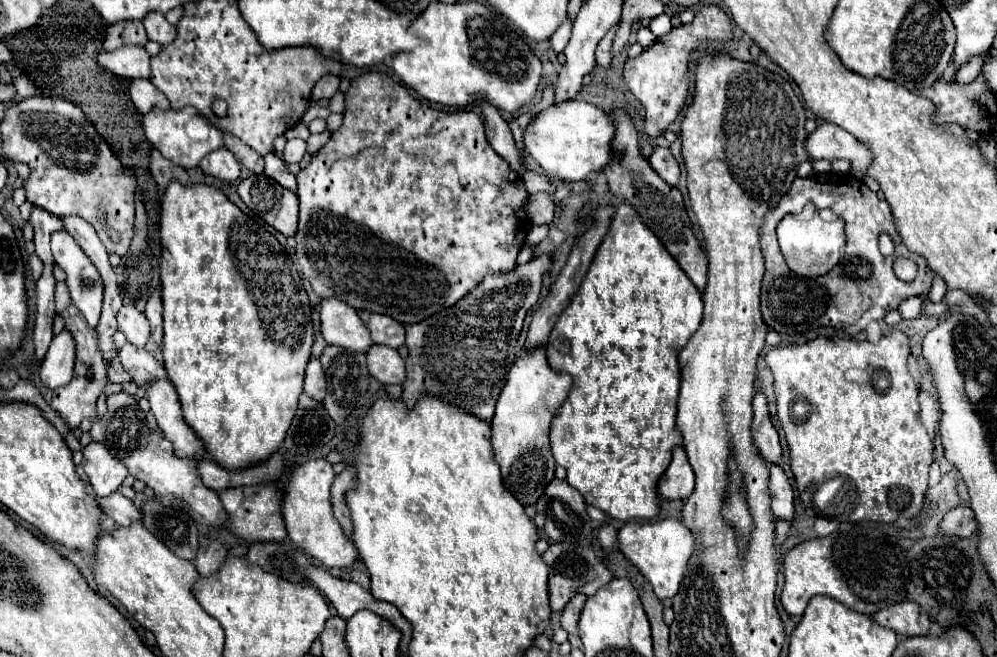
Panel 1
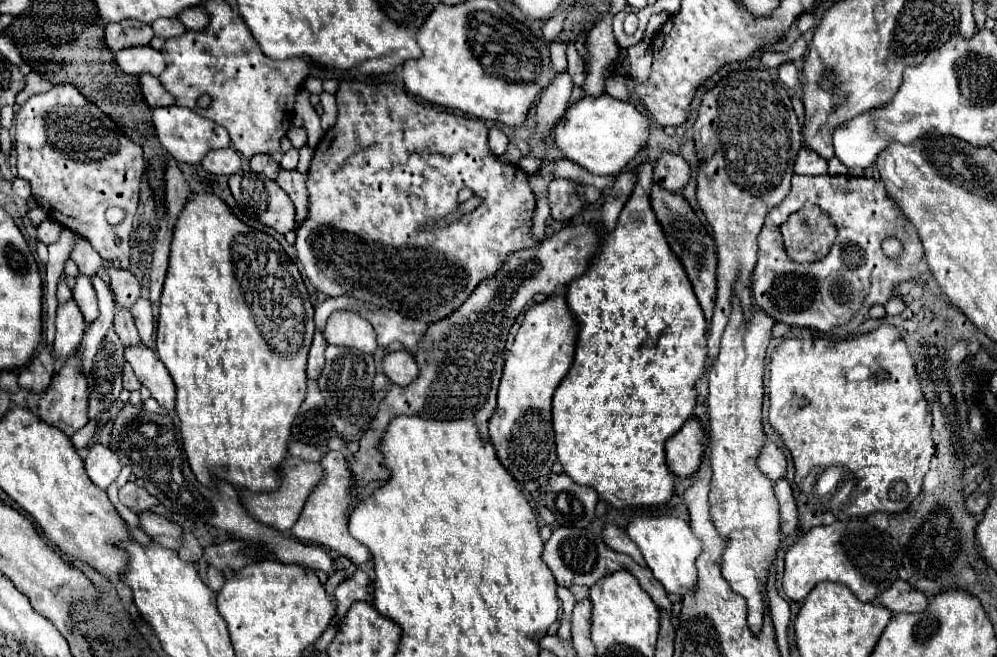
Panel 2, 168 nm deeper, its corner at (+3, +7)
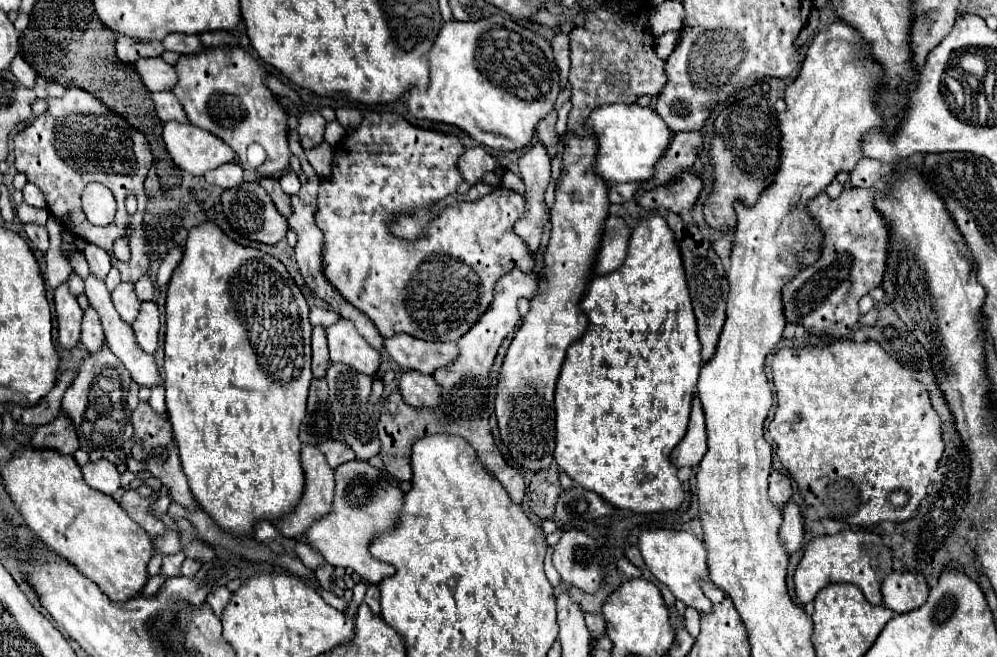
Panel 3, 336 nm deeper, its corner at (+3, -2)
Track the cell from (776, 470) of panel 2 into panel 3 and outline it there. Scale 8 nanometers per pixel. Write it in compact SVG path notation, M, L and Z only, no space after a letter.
M773 471L769 477L769 499L773 505L783 507L789 499L791 499L791 483L785 475L781 475L779 471Z

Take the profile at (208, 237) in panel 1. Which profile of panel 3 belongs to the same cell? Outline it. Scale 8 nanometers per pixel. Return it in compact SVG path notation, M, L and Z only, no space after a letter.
M203 223L199 227L193 227L189 231L183 261L173 271L173 277L169 281L167 291L167 305L165 305L165 317L167 317L167 331L165 331L165 405L167 405L167 417L173 427L175 443L179 447L181 455L181 467L187 475L189 487L193 497L199 501L199 505L205 509L205 513L227 533L233 533L241 539L253 537L253 527L257 521L271 521L277 523L281 517L289 515L291 509L297 507L303 489L305 489L305 473L301 467L301 441L299 441L299 427L305 417L305 405L307 405L307 389L311 383L311 323L309 323L309 307L301 293L301 289L295 285L291 275L287 273L285 265L277 261L275 257L253 249L243 247L235 241L231 241L217 225Z

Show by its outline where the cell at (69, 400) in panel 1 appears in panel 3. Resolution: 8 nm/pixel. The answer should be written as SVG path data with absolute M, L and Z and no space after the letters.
M59 413L59 417L53 423L43 425L35 431L31 439L31 447L51 449L61 455L67 455L67 453L73 455L79 449L79 443L77 443L75 427L71 427L71 419L63 419L63 415Z

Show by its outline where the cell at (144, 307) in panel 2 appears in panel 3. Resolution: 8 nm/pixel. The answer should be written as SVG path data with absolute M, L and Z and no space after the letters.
M143 301L139 317L133 323L133 331L135 331L137 343L149 355L153 355L157 351L157 347L159 347L159 327L161 327L161 321L159 321L157 303Z

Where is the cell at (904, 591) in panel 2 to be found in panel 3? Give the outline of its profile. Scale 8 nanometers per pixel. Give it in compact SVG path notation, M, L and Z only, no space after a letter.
M891 571L883 579L883 603L895 613L919 609L929 595L929 585L923 575L911 571Z

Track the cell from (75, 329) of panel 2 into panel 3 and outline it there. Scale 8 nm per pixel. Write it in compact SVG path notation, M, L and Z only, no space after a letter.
M61 283L55 289L55 311L57 311L57 325L59 325L59 343L65 349L71 349L75 347L81 335L83 311L77 299L69 293L67 283Z

